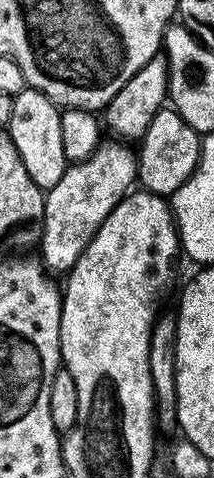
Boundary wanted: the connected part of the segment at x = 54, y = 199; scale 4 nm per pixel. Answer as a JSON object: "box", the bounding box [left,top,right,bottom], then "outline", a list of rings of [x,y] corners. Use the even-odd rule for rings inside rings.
{"box":[39,141,138,275],"outline":[[[102,141],[96,152],[85,161],[66,165],[63,176],[59,176],[59,184],[45,191],[39,257],[45,269],[54,275],[64,275],[77,263],[99,224],[107,220],[111,208],[115,208],[115,204],[119,204],[119,200],[130,193],[138,181],[136,153],[132,149],[129,151],[124,141],[109,141],[113,142]]]}

